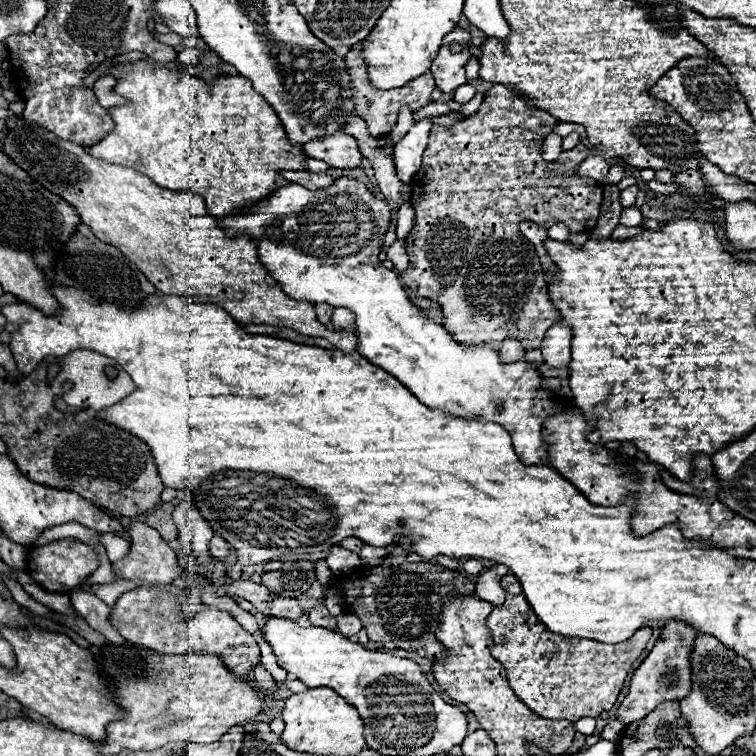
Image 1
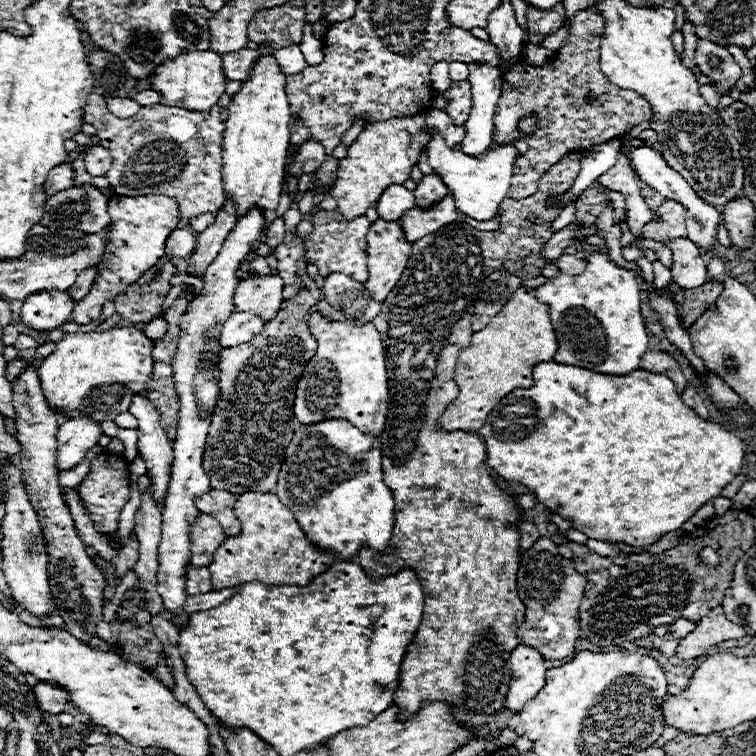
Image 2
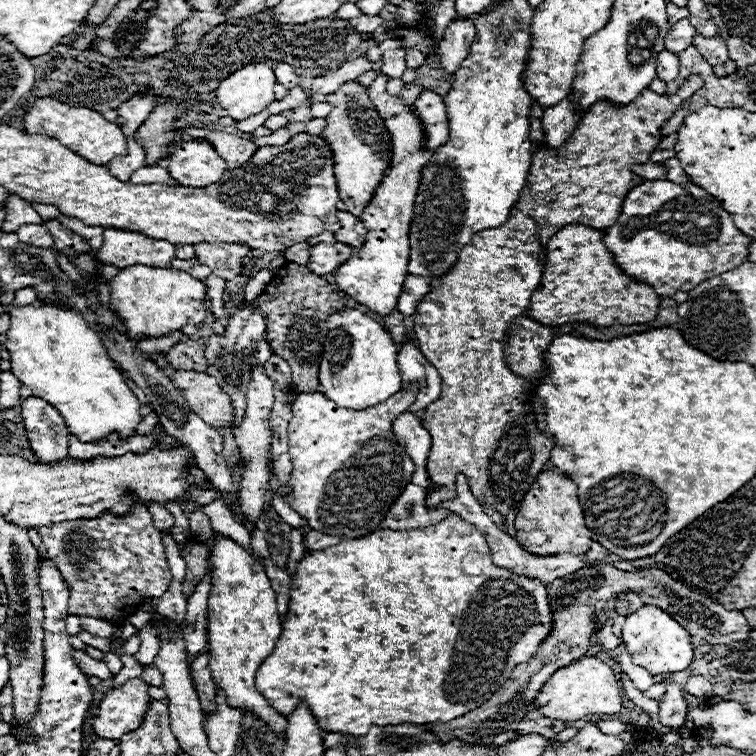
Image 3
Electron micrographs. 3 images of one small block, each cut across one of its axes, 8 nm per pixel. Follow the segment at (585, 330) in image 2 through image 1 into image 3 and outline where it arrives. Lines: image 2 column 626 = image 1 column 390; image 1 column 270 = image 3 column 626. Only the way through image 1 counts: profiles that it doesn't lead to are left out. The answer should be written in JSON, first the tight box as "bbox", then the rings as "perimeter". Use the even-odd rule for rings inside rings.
{"bbox":[604,180,752,298],"perimeter":[[[646,180],[632,188],[624,198],[624,208],[616,224],[604,230],[604,244],[612,252],[620,270],[636,282],[652,284],[656,294],[662,298],[672,298],[676,292],[690,292],[700,282],[734,270],[746,262],[750,242],[752,238],[734,226],[732,216],[720,208],[714,196],[692,182],[672,184],[670,180]]]}

